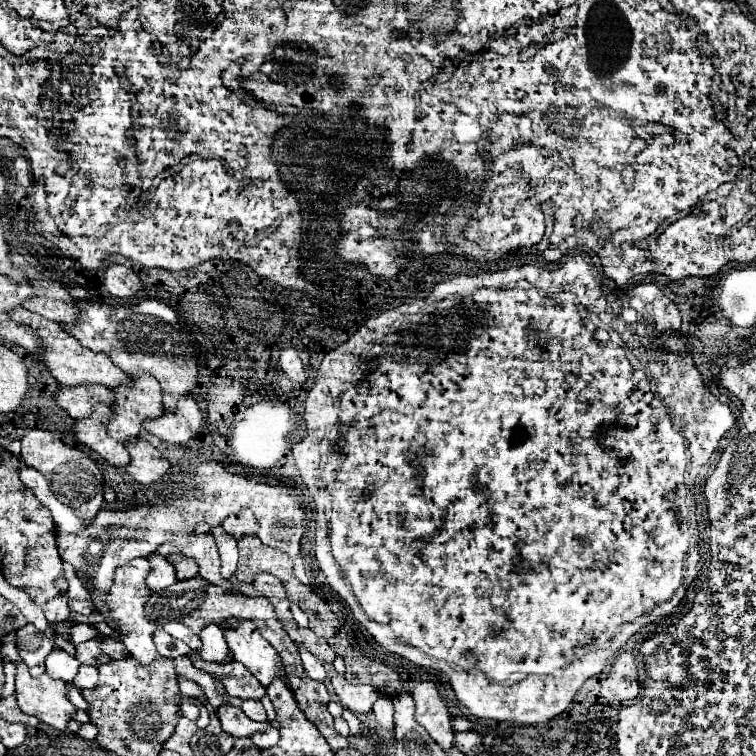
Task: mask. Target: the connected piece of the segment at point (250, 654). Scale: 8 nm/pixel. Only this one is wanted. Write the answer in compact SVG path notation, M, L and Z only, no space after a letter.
M231 617L229 627L225 629L225 639L233 651L233 659L243 663L263 687L267 687L275 675L285 677L285 671L277 667L277 651L261 637L253 621Z

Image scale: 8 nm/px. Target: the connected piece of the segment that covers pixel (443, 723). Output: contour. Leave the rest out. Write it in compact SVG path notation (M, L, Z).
M421 681L413 691L411 697L415 701L415 719L419 725L427 729L433 741L439 743L443 751L449 751L453 747L453 727L451 717L447 713L445 703L441 701L439 689L433 681Z

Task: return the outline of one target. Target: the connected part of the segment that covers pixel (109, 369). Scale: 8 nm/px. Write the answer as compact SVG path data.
M19 307L17 311L13 311L13 321L17 323L25 323L31 325L33 329L37 329L41 343L45 347L45 353L39 355L39 359L49 367L49 371L53 373L53 377L67 387L81 387L81 385L103 385L109 389L117 389L121 385L131 385L131 379L111 363L111 359L105 353L95 353L89 351L87 347L83 347L81 343L77 343L77 339L73 335L69 335L59 323L53 323L37 313L25 311L23 307Z

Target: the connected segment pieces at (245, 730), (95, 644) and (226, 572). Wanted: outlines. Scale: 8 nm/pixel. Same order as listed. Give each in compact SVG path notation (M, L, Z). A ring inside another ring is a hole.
M221 705L217 709L217 717L223 731L233 737L251 737L255 733L265 733L267 729L271 729L269 721L253 721L243 713L241 707L233 705Z
M97 635L97 637L93 637L93 639L89 639L89 641L85 641L85 643L81 643L77 649L77 659L79 659L79 663L81 665L93 665L93 667L97 667L99 665L99 655L103 655L101 653L101 643L103 643L103 639L107 639L105 635Z
M221 525L211 529L219 555L221 555L221 575L225 579L231 579L237 571L237 559L239 559L239 549L237 549L237 539L229 535Z

